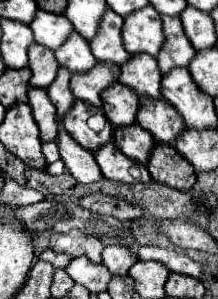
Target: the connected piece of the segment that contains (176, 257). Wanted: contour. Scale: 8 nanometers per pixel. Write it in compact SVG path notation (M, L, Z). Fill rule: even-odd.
M144 245L138 249L138 257L142 261L160 261L162 265L166 265L170 271L174 273L182 273L182 275L190 275L200 279L202 271L200 265L196 261L192 261L186 253L178 253L174 249L164 249L164 247L154 247L154 245Z

